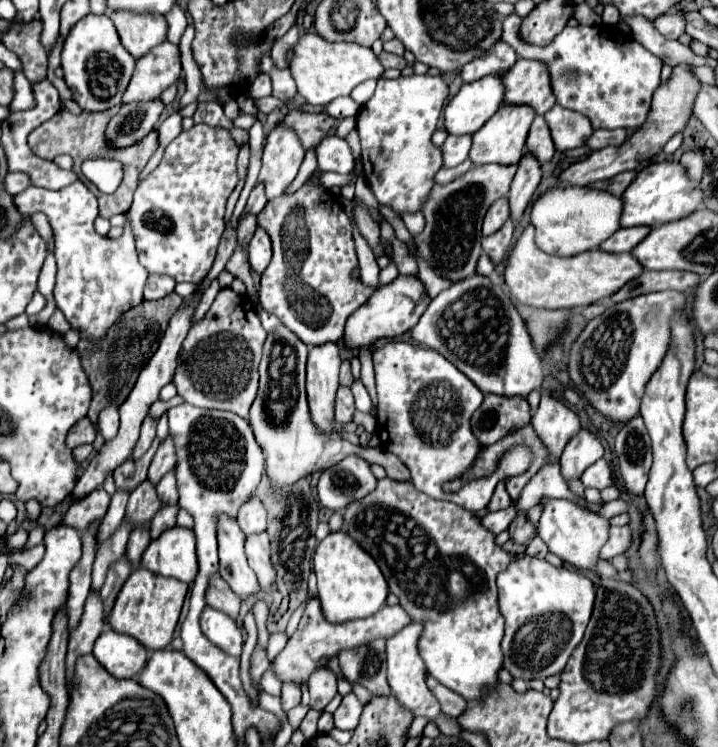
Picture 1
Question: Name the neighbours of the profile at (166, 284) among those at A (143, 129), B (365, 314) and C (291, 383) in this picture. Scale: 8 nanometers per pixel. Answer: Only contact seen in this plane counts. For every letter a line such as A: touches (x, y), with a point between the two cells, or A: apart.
A: apart
B: apart
C: apart

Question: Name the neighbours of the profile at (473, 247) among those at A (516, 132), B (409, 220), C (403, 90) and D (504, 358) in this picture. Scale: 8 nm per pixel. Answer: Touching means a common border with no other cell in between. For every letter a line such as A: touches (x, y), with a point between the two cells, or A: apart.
A: touches (496, 163)
B: touches (424, 224)
C: touches (428, 197)
D: touches (465, 277)

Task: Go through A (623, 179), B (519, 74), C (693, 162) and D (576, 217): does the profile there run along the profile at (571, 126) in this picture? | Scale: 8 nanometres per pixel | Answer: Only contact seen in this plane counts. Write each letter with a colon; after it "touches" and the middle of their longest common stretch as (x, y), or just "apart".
A: apart
B: touches (549, 109)
C: apart
D: apart

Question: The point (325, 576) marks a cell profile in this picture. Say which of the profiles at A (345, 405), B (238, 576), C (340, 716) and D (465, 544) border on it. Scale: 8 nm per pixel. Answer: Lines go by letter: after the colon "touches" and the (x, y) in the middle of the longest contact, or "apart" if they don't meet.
A: apart
B: apart
C: apart
D: touches (369, 555)

